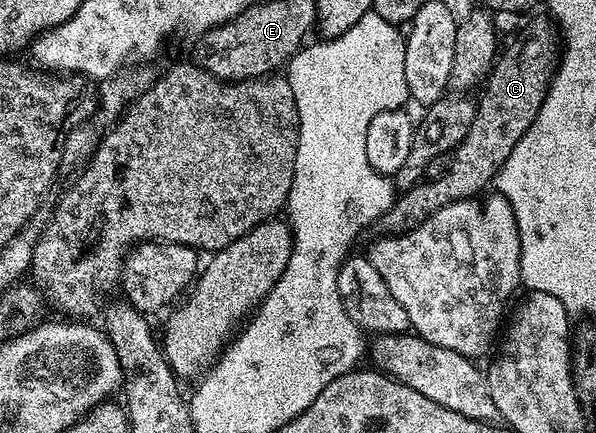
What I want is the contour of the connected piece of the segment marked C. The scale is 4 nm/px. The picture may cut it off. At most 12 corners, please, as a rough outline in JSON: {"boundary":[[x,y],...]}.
{"boundary":[[544,21],[497,56],[443,174],[378,220],[409,233],[483,194],[534,123],[558,64]]}

